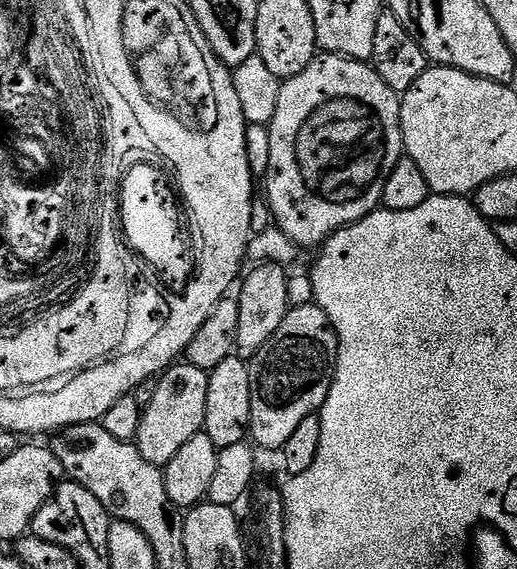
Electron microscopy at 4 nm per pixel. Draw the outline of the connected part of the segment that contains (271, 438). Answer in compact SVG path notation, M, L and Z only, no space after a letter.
M311 304L291 307L282 324L278 324L278 332L274 332L272 339L261 350L251 355L248 362L248 432L251 441L261 451L283 451L286 440L294 436L298 424L302 424L306 416L319 414L334 380L339 351L340 345L326 312L322 312L320 306Z

